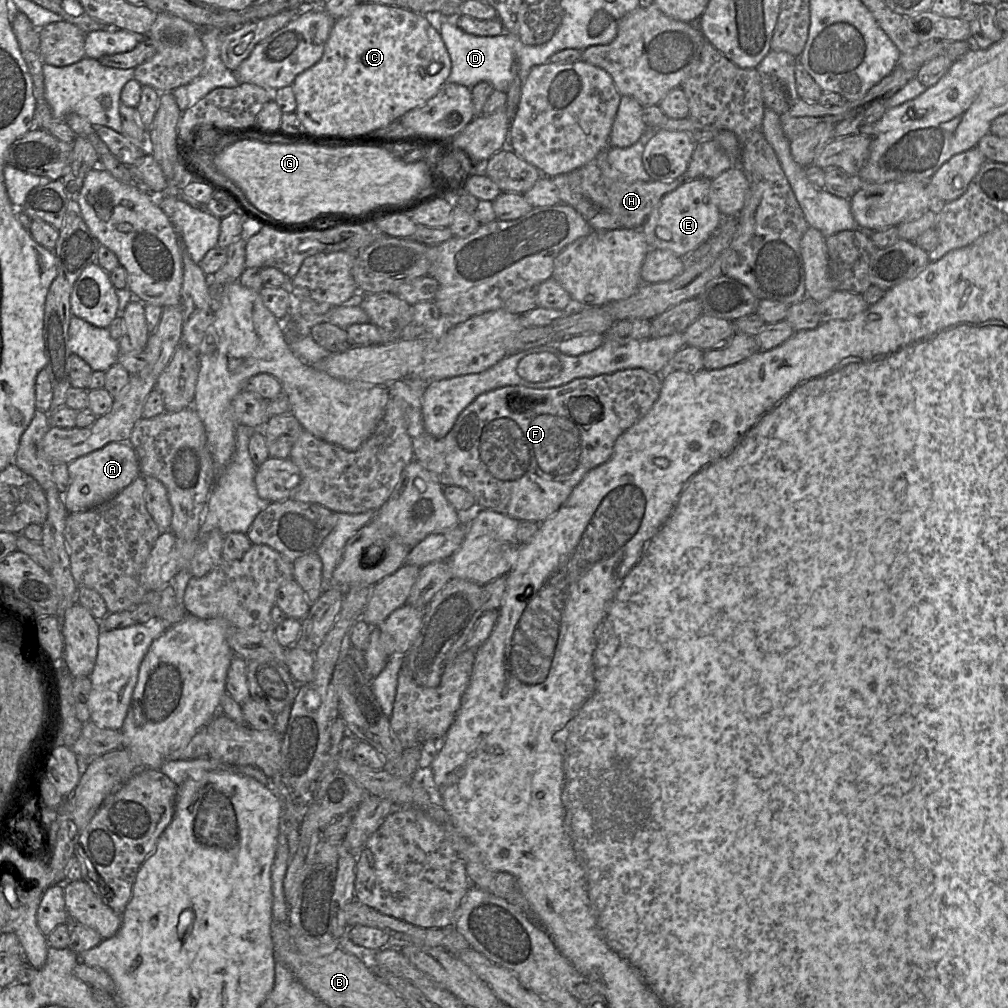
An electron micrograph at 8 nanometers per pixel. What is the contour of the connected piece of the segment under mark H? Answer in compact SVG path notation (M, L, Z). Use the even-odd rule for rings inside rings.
M607 149L582 167L568 173L571 188L591 200L597 206L614 215L620 222L620 228L640 229L654 207L663 196L675 190L682 180L648 182L625 180L607 159Z

